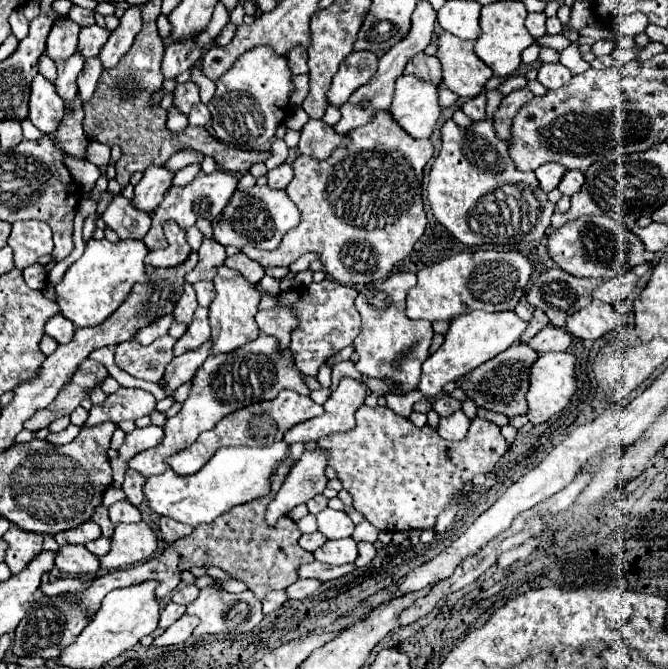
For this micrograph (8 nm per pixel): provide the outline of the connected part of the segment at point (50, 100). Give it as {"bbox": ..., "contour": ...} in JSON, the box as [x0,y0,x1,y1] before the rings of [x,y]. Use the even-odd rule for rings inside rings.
{"bbox":[28,75,62,133],"contour":[[[36,75],[32,81],[30,95],[30,115],[28,119],[44,133],[54,133],[62,121],[62,99],[58,97],[54,85],[44,77]]]}

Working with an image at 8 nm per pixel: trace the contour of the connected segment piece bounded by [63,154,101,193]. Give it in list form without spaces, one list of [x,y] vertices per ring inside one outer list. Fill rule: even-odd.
[[[65,154],[63,159],[74,180],[81,186],[82,191],[85,193],[91,191],[101,175],[99,167],[87,160],[74,158],[69,154]]]

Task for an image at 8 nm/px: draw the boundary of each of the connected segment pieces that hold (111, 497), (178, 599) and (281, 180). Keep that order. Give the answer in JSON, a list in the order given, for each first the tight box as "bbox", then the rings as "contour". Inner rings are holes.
[{"bbox":[102,486,126,508],"contour":[[[110,486],[103,493],[102,504],[108,508],[108,507],[110,507],[110,505],[112,505],[118,501],[121,501],[122,499],[125,499],[125,498],[126,498],[126,496],[125,496],[124,492],[122,491],[122,489]]]},{"bbox":[172,585,200,605],"contour":[[[186,585],[186,587],[178,589],[178,591],[172,595],[172,601],[174,601],[174,603],[188,605],[188,603],[190,603],[190,601],[194,601],[198,595],[200,595],[200,589],[198,589],[196,585]]]},{"bbox":[268,163,292,189],"contour":[[[282,163],[282,165],[278,165],[276,169],[272,169],[272,171],[268,171],[268,187],[270,189],[284,189],[290,181],[292,181],[292,167],[288,165],[288,163]]]}]

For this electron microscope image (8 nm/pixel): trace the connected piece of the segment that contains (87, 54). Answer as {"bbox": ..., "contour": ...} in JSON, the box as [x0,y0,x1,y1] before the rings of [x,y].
{"bbox":[78,25,110,59],"contour":[[[90,25],[90,27],[82,27],[80,29],[80,39],[78,39],[78,53],[84,59],[96,57],[100,53],[100,49],[104,47],[106,39],[110,37],[108,29],[102,29],[98,25]]]}

